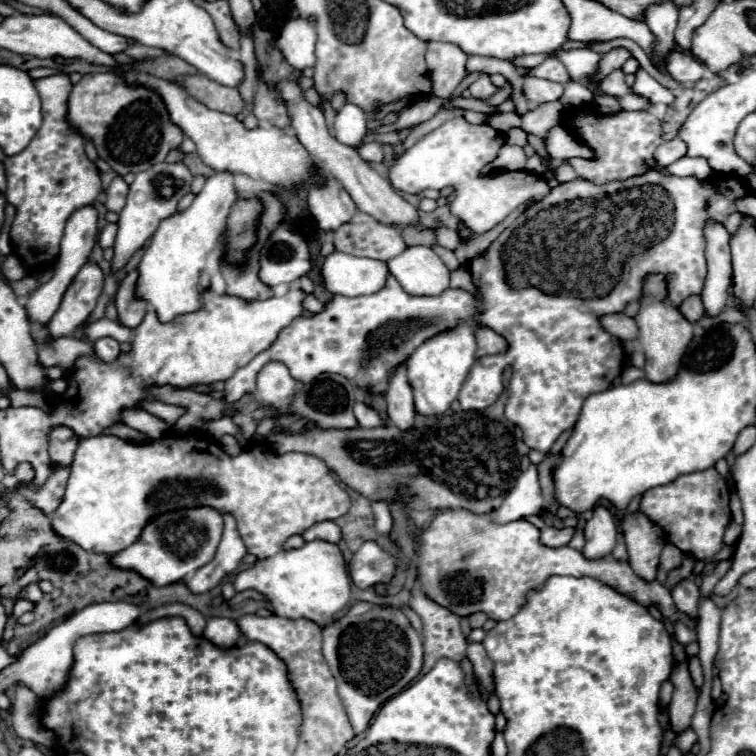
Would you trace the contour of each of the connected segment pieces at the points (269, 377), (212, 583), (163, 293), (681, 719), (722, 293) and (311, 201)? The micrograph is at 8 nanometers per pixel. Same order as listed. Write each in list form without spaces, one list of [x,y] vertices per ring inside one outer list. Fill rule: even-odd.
[[[280,361],[266,363],[256,379],[256,397],[268,407],[288,407],[298,389],[298,381],[292,379],[288,367]]]
[[[232,515],[224,517],[224,535],[222,541],[218,545],[216,557],[206,563],[204,567],[200,567],[190,579],[188,579],[188,587],[192,593],[204,593],[214,589],[228,573],[236,571],[236,567],[240,565],[242,557],[244,557],[244,541],[238,535],[236,529],[236,519],[232,519]]]
[[[214,173],[206,179],[202,191],[194,197],[192,205],[184,211],[176,211],[162,219],[144,257],[138,265],[140,283],[136,295],[144,295],[154,311],[168,323],[176,315],[196,311],[200,307],[200,285],[198,275],[206,267],[208,255],[216,249],[218,239],[226,227],[226,217],[236,201],[236,185],[232,173]]]
[[[672,641],[672,673],[670,673],[670,681],[674,683],[674,695],[672,695],[672,703],[668,707],[670,711],[670,723],[672,729],[676,733],[682,733],[690,727],[692,715],[696,711],[696,699],[698,699],[698,689],[692,683],[690,677],[690,657],[684,651],[684,645],[680,645],[678,641]]]
[[[708,221],[704,227],[706,237],[706,259],[708,275],[702,289],[702,299],[706,313],[716,315],[728,303],[728,283],[732,275],[730,267],[730,233],[718,221]]]
[[[332,179],[332,187],[324,187],[324,191],[308,191],[308,205],[322,231],[336,231],[340,225],[352,221],[358,211],[336,179]]]

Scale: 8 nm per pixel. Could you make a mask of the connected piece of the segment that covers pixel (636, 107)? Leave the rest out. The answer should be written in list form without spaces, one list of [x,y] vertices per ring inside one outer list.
[[[630,89],[624,97],[614,97],[614,99],[620,103],[620,107],[622,107],[624,111],[648,111],[648,109],[652,107],[646,97],[634,93],[632,89]]]

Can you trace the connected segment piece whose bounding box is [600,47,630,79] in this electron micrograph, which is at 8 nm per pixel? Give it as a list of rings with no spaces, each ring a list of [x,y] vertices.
[[[616,47],[616,49],[608,51],[600,61],[600,79],[606,77],[608,73],[612,73],[616,67],[622,67],[626,59],[630,59],[630,51],[624,47]]]

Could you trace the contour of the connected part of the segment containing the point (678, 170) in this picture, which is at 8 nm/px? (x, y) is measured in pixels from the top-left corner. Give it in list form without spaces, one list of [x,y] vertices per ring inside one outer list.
[[[682,157],[676,163],[666,167],[670,175],[678,175],[678,177],[696,177],[700,181],[706,179],[716,179],[720,177],[720,173],[716,169],[710,167],[708,159],[704,157]]]

